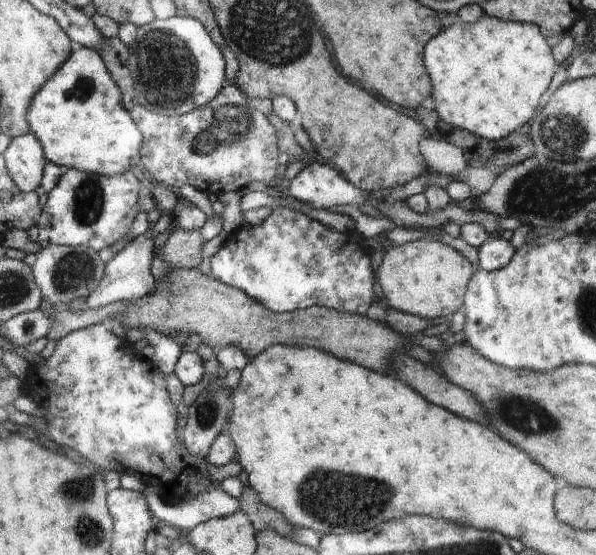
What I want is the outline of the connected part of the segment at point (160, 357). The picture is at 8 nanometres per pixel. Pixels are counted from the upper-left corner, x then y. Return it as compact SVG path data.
M141 330L145 338L145 344L151 344L155 353L151 358L153 365L165 376L175 373L175 366L179 356L183 353L183 348L177 343L177 340L154 332L153 330Z

